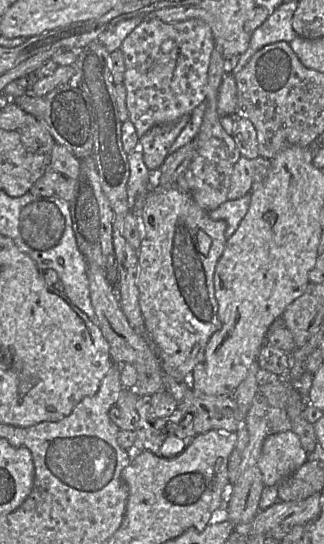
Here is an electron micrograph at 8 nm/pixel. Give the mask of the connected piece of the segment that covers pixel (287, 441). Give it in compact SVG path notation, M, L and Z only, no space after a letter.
M292 431L268 436L263 443L258 467L264 486L277 487L307 462L308 453Z

